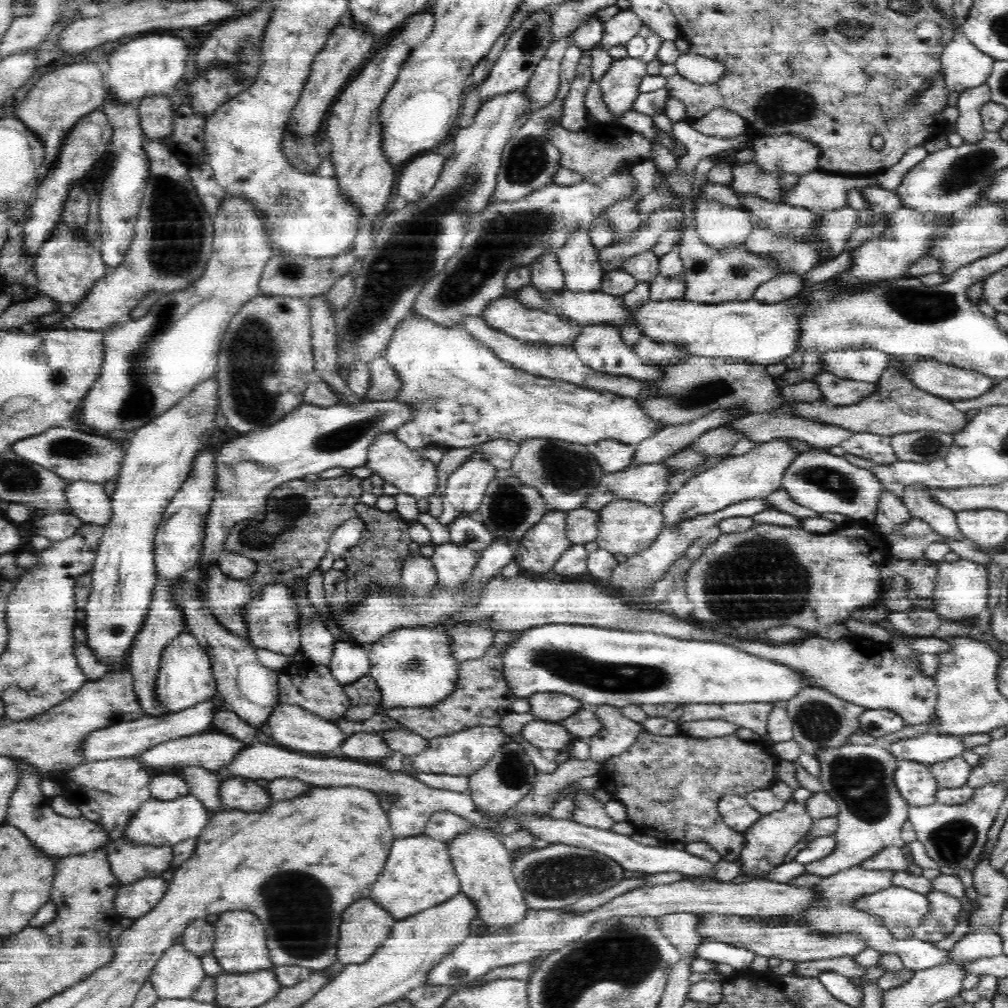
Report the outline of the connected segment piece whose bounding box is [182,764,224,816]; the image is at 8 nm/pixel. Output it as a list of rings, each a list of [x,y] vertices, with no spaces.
[[[188,764],[182,766],[182,776],[189,785],[189,794],[202,801],[211,816],[224,808],[219,792],[221,780],[216,772]]]

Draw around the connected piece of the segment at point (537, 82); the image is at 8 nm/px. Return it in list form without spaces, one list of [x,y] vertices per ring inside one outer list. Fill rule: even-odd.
[[[568,36],[553,42],[526,83],[525,92],[529,95],[529,104],[532,104],[532,110],[528,112],[528,115],[538,112],[540,108],[556,100],[558,86],[560,86],[561,60],[570,41],[572,39]]]

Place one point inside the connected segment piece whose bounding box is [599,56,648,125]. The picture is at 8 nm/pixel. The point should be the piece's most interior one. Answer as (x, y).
(619, 85)

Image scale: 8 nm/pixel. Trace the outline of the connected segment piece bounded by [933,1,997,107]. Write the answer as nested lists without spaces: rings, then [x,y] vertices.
[[[934,1],[933,7],[948,20],[953,28],[953,38],[943,48],[940,57],[945,87],[948,89],[947,106],[955,106],[960,94],[984,84],[997,60],[982,52],[966,38],[962,31],[956,31],[958,19],[955,13],[948,15],[942,6]]]

